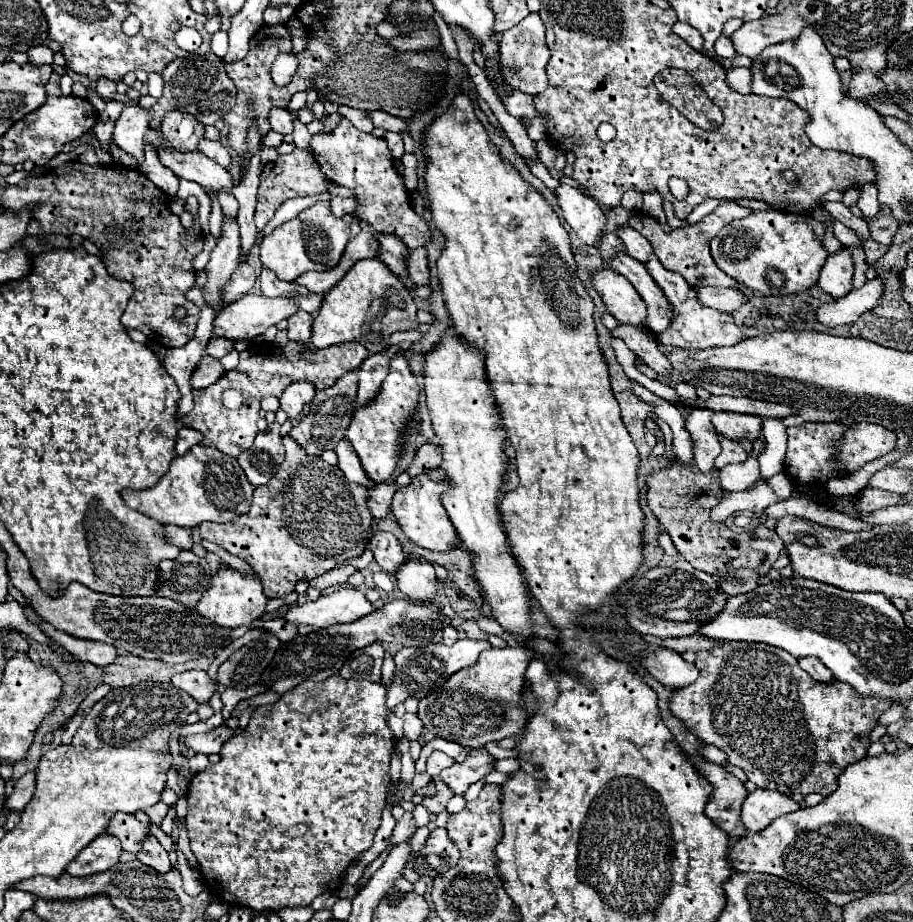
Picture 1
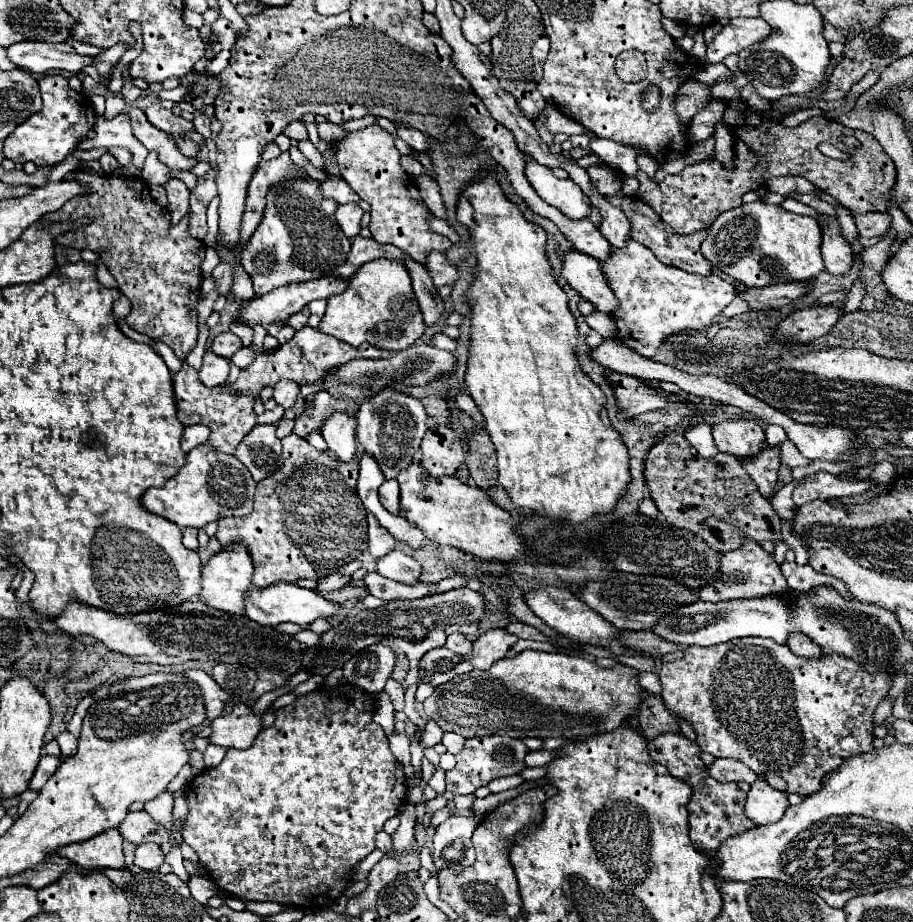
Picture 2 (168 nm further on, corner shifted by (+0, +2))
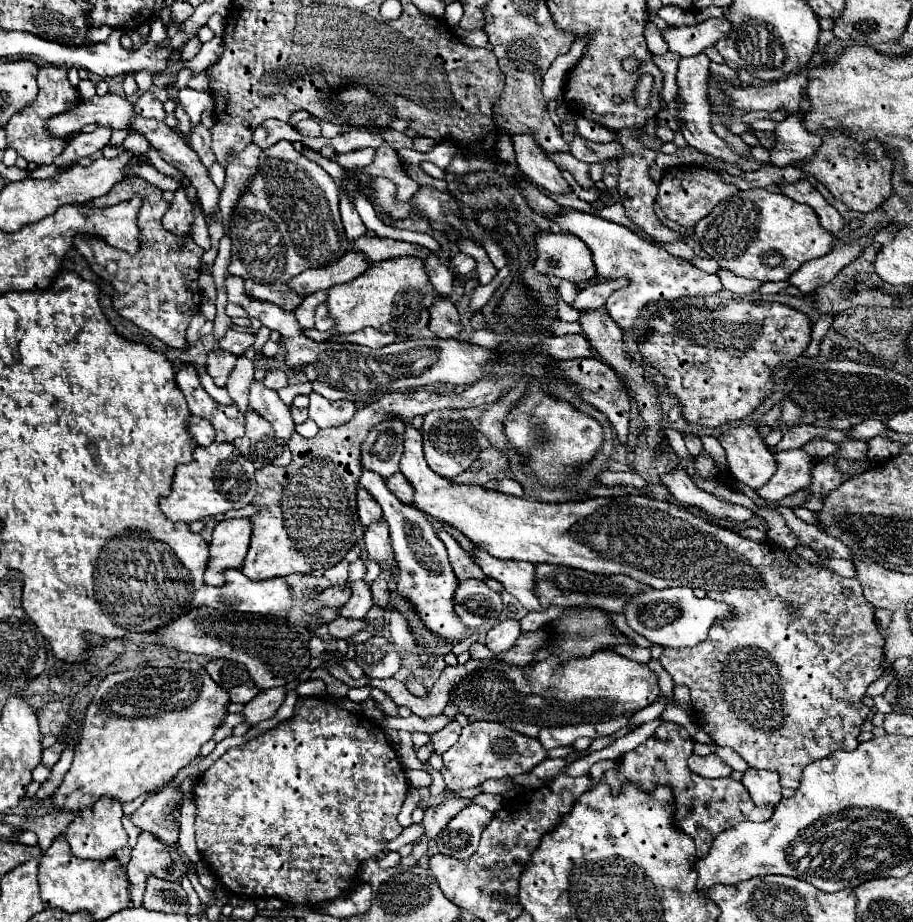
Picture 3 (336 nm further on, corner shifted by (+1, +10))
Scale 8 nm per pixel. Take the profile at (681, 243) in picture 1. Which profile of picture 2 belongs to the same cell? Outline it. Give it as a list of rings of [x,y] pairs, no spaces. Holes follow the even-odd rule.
[[[624,196],[622,212],[626,214],[626,218],[630,222],[630,238],[644,244],[646,248],[650,248],[664,264],[676,266],[676,268],[682,268],[682,270],[688,270],[688,272],[694,272],[694,274],[700,274],[700,276],[702,274],[708,276],[712,272],[712,266],[708,264],[708,260],[702,258],[702,252],[700,252],[700,244],[706,236],[706,230],[700,230],[696,234],[686,234],[686,236],[678,236],[674,232],[668,232],[662,226],[660,216],[646,202],[642,202],[638,196]]]

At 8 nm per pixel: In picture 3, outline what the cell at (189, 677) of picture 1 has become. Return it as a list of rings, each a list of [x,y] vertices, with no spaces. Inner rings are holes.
[[[245,682],[245,684],[237,686],[237,688],[233,688],[229,700],[231,700],[231,702],[241,702],[241,704],[245,704],[245,702],[249,702],[255,694],[259,694],[259,688],[255,688],[253,682]]]

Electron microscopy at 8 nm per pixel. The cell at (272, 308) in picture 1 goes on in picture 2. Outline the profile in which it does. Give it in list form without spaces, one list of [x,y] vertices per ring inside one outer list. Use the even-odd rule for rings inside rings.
[[[324,276],[324,278],[316,278],[316,280],[308,280],[308,282],[296,282],[296,284],[288,284],[288,286],[280,286],[274,288],[272,292],[258,296],[256,300],[250,300],[248,304],[244,304],[244,308],[240,308],[240,316],[238,320],[242,320],[244,324],[256,326],[256,324],[272,324],[272,322],[286,322],[292,314],[300,312],[306,304],[310,304],[312,300],[318,298],[330,298],[332,294],[340,294],[348,288],[348,280],[346,278],[332,278],[332,276]]]

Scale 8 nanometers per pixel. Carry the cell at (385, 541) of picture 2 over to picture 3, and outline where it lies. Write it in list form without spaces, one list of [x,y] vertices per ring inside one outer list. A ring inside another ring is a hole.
[[[363,488],[357,490],[357,508],[359,508],[359,520],[361,520],[363,526],[371,526],[371,524],[383,520],[383,514],[381,514],[379,504]]]

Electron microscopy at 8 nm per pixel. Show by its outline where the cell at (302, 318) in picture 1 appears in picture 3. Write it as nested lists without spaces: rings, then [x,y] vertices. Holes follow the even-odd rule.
[[[315,292],[303,298],[303,302],[299,304],[299,308],[295,308],[295,316],[301,324],[301,328],[313,328],[313,314],[315,314],[315,306],[327,300],[327,292]]]

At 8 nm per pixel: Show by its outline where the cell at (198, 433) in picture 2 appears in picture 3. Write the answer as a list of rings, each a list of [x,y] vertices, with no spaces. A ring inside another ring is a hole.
[[[191,416],[189,420],[189,432],[193,436],[193,440],[201,446],[201,444],[211,444],[213,438],[215,438],[215,432],[213,432],[213,426],[203,420],[203,418],[197,418],[197,416]]]

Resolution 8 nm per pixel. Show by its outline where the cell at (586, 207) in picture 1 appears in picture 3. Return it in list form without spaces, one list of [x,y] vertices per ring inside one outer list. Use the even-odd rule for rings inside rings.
[[[531,134],[513,136],[513,144],[517,166],[533,184],[557,196],[573,192],[569,182],[561,176],[561,170],[545,156],[545,152],[539,148]]]

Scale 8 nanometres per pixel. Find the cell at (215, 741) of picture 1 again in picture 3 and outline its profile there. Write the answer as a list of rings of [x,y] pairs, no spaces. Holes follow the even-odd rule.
[[[269,688],[259,692],[259,696],[255,696],[251,702],[247,702],[241,714],[247,724],[257,724],[261,720],[271,718],[283,704],[283,700],[285,700],[285,688]]]

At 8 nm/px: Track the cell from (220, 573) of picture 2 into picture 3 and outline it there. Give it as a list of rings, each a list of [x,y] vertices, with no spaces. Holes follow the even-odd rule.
[[[247,518],[221,520],[213,528],[213,540],[209,544],[209,562],[205,582],[211,586],[223,586],[223,572],[227,568],[241,568],[249,550],[251,522]]]

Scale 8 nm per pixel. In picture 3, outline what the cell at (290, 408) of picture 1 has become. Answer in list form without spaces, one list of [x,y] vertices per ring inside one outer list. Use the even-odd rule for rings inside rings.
[[[273,368],[271,372],[267,372],[263,384],[267,388],[273,388],[273,390],[279,390],[279,388],[285,388],[289,386],[289,380],[287,380],[287,374],[281,370],[281,368]]]

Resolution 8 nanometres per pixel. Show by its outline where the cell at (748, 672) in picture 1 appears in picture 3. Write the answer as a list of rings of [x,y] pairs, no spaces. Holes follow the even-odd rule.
[[[407,424],[407,432],[405,432],[405,442],[403,442],[405,450],[403,450],[403,458],[401,458],[401,474],[407,478],[407,482],[411,482],[411,486],[415,488],[415,496],[413,496],[413,506],[421,512],[425,512],[427,516],[445,522],[453,528],[457,528],[463,536],[467,536],[477,548],[483,548],[485,552],[489,552],[495,558],[505,558],[505,560],[525,560],[531,564],[559,564],[559,566],[569,566],[569,568],[581,568],[587,572],[595,572],[595,574],[629,574],[631,578],[651,586],[651,588],[675,588],[675,586],[687,586],[687,588],[703,588],[707,590],[707,596],[719,602],[727,602],[731,608],[735,608],[735,616],[731,620],[719,620],[711,626],[709,636],[705,642],[693,646],[693,648],[665,648],[659,662],[661,666],[671,674],[675,686],[687,686],[691,690],[691,704],[693,704],[693,712],[697,718],[697,724],[713,738],[715,744],[719,746],[729,746],[731,750],[735,750],[751,768],[763,768],[763,770],[773,770],[781,776],[781,786],[785,788],[793,788],[797,790],[801,784],[801,776],[803,776],[803,768],[807,764],[811,764],[813,760],[821,760],[829,754],[833,754],[835,750],[855,750],[859,740],[857,736],[861,734],[861,724],[867,720],[869,708],[863,704],[863,696],[867,692],[867,688],[881,678],[881,658],[883,658],[883,646],[885,640],[881,638],[877,626],[875,626],[875,618],[873,618],[873,606],[865,600],[863,590],[859,580],[855,578],[843,578],[837,576],[821,566],[809,564],[807,560],[799,558],[793,550],[781,548],[777,544],[771,542],[753,542],[747,538],[741,538],[739,534],[721,528],[721,526],[713,526],[709,522],[705,522],[703,518],[691,516],[687,514],[683,508],[677,508],[675,504],[669,502],[659,502],[647,496],[637,496],[637,494],[625,494],[625,496],[617,496],[617,498],[589,498],[583,502],[565,502],[565,504],[547,504],[547,502],[537,502],[537,500],[525,500],[525,498],[517,498],[517,496],[507,496],[501,494],[497,490],[487,490],[483,486],[475,486],[475,484],[457,484],[449,478],[443,478],[439,474],[435,474],[427,462],[425,462],[425,454],[423,454],[423,440],[421,440],[421,432],[415,430],[411,424]],[[849,588],[851,596],[845,596],[843,590]],[[787,604],[793,604],[799,608],[799,616],[791,616],[785,608]]]

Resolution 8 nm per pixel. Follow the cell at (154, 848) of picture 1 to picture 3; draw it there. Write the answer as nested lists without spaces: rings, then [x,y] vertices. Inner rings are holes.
[[[141,832],[131,852],[131,860],[127,864],[127,878],[129,878],[133,904],[141,906],[147,876],[153,874],[157,878],[167,880],[167,878],[175,878],[177,872],[179,868],[175,860],[169,856],[167,846],[161,840],[157,840],[151,832]]]

